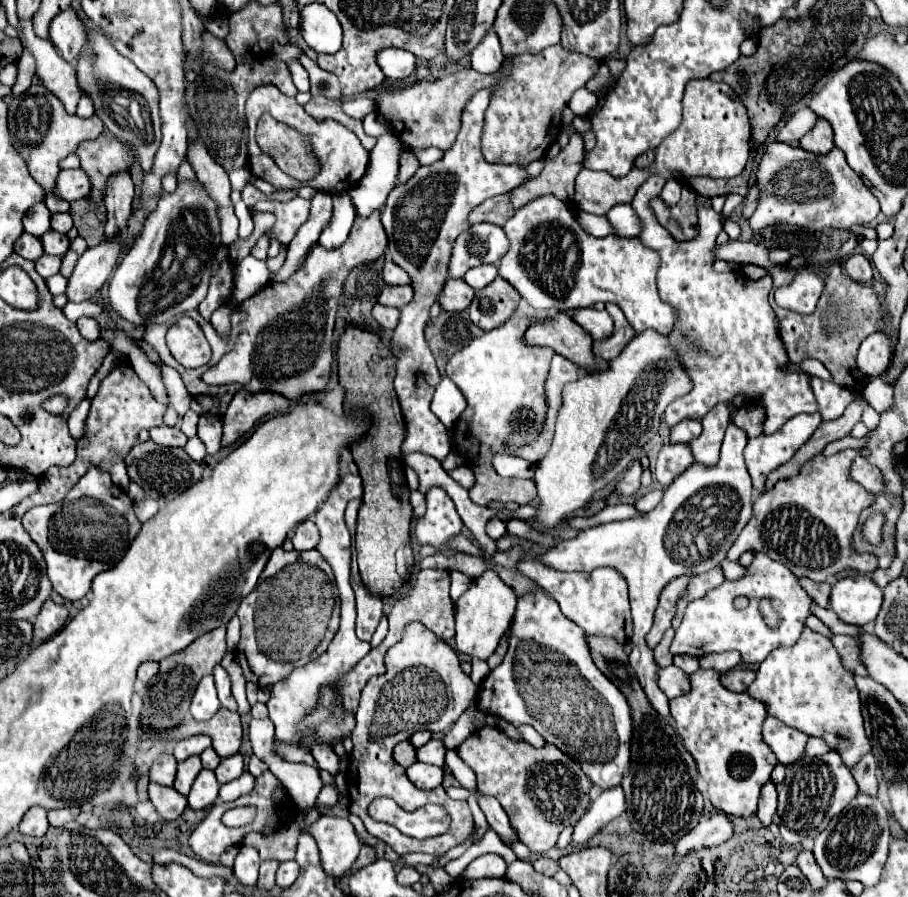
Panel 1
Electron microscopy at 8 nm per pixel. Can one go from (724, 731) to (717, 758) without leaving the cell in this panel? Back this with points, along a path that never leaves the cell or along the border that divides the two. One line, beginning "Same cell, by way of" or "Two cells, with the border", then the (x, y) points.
Same cell, by way of (721, 755)

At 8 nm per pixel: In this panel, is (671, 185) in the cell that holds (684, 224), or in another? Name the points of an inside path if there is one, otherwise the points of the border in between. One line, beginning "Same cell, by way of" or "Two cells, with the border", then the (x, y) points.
Two cells, with the border (659, 197), (665, 205), (676, 206), (681, 200), (681, 191), (684, 184)

